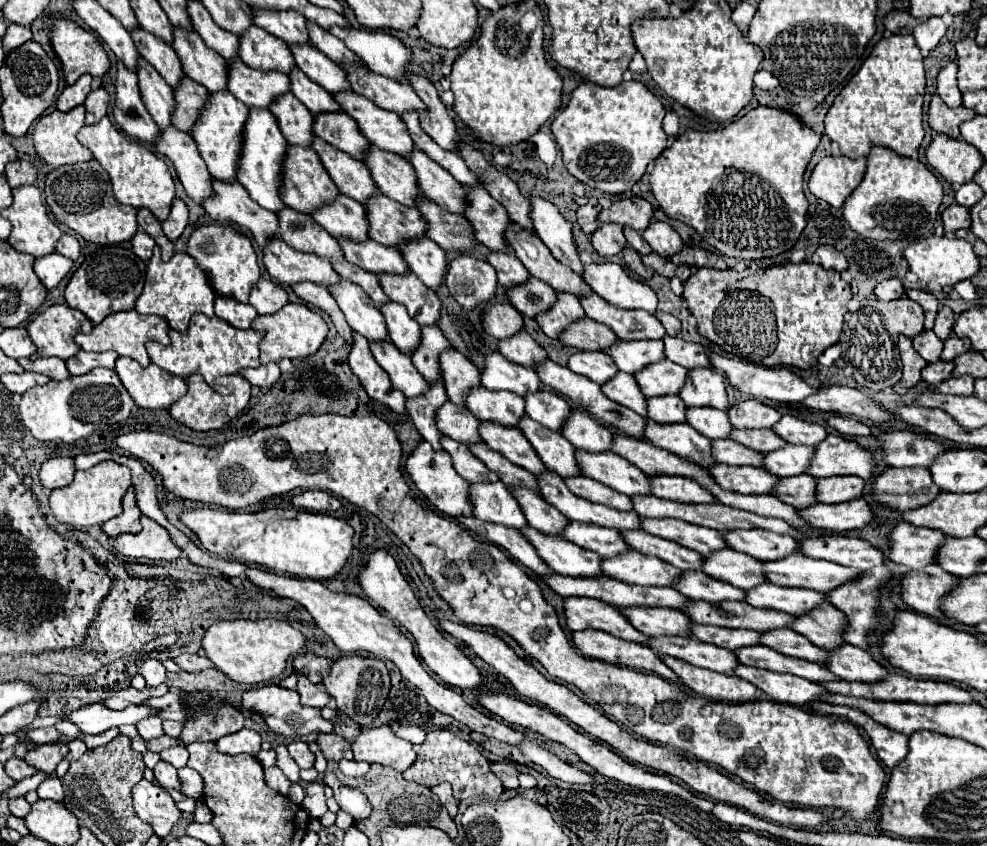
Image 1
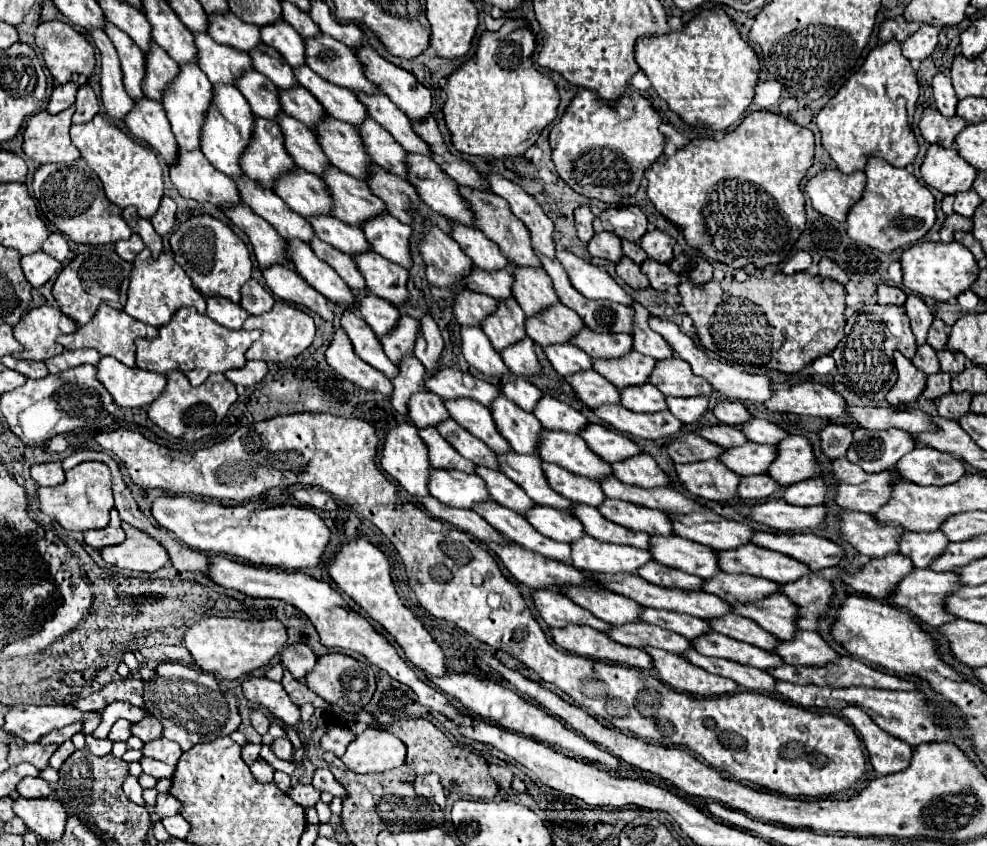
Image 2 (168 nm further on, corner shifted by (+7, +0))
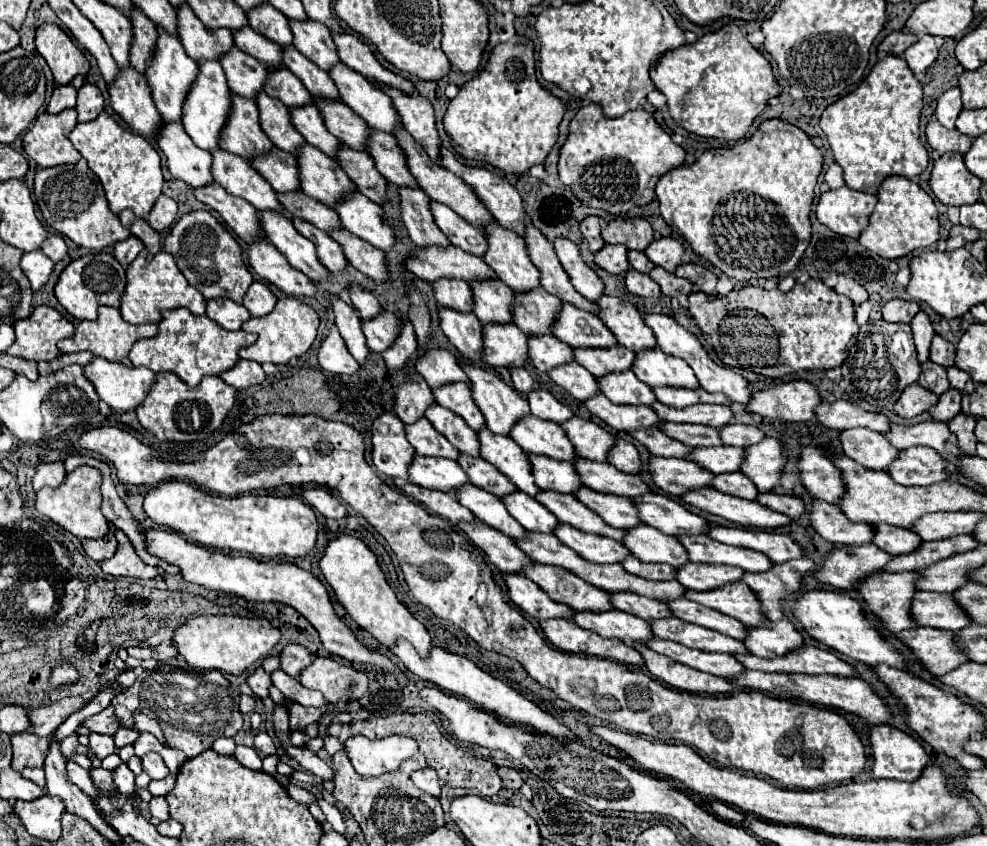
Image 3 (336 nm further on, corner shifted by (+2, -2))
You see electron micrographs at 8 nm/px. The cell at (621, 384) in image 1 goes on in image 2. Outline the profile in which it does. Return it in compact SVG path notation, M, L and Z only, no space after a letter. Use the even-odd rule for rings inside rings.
M592 369L582 371L582 373L572 373L564 377L564 381L572 387L574 395L590 409L594 409L594 405L620 403L618 389L610 381L604 381L604 377L596 375Z

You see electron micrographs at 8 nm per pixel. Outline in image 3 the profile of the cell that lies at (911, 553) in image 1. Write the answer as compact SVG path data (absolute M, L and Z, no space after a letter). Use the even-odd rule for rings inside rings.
M815 501L811 511L813 529L827 541L835 545L865 545L873 543L873 527L867 523L853 523L837 507L825 501Z

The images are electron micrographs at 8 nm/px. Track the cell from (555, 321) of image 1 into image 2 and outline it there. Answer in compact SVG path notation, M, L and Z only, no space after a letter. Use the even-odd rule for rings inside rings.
M510 263L510 267L512 267L512 277L514 277L512 295L520 303L520 307L524 309L526 317L532 317L532 315L540 313L548 305L558 301L554 289L552 289L552 281L544 273L542 267L522 269L514 263Z

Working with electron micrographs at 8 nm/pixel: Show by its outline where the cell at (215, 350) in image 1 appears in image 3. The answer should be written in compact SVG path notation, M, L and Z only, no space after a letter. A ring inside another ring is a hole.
M173 309L163 311L163 319L159 323L159 333L151 339L139 339L129 357L135 367L147 367L155 373L171 371L179 375L189 387L197 387L205 375L219 375L225 369L235 367L239 361L239 349L252 345L257 335L241 331L227 331L219 327L209 317L195 317L189 309Z

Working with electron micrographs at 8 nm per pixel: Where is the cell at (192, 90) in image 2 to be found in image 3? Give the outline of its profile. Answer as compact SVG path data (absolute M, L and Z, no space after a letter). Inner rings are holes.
M159 29L157 51L155 51L153 59L149 61L149 69L145 75L147 75L147 83L151 87L155 105L159 109L159 113L163 115L163 119L167 123L181 123L181 109L185 103L185 95L189 93L189 87L193 87L193 79L197 79L197 63L193 59L189 59L189 55L185 55L185 49L177 37Z

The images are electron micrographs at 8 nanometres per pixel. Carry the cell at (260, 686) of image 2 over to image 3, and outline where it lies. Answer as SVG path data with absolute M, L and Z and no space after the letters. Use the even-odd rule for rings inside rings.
M257 667L257 671L247 677L247 685L253 689L255 695L259 695L261 699L267 699L273 683L271 683L271 677L263 671L263 667Z

